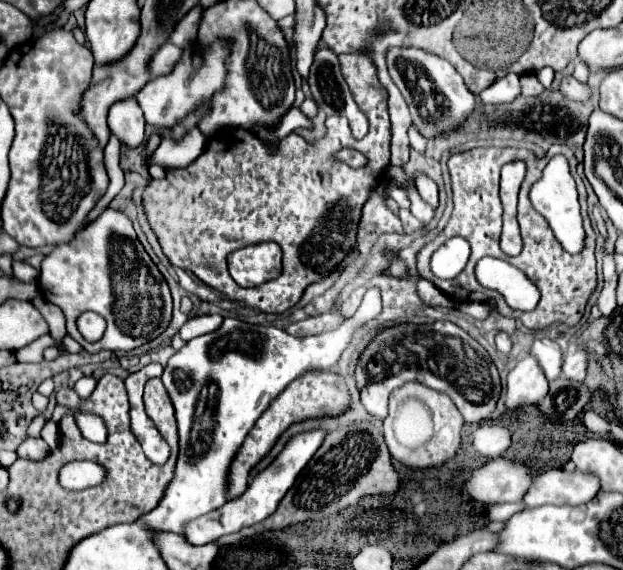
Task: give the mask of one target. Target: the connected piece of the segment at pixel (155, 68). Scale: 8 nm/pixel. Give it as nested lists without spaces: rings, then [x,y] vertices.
[[[170,42],[164,44],[164,46],[160,46],[160,50],[156,50],[156,54],[148,62],[148,72],[150,74],[170,72],[172,64],[176,64],[176,60],[180,58],[180,54],[182,54],[182,48],[176,48]]]

